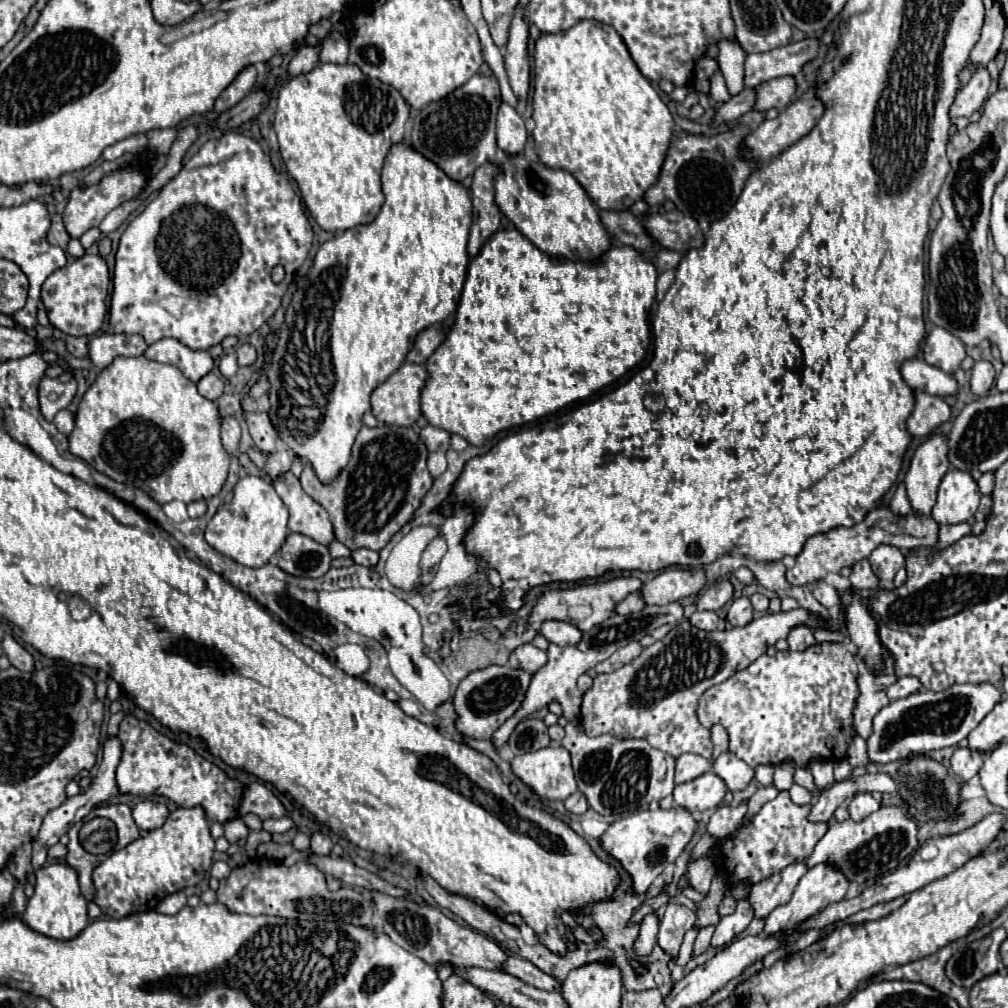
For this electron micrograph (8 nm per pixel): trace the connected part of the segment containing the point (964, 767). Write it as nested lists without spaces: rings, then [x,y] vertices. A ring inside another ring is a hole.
[[[958,747],[954,751],[954,755],[950,757],[950,767],[958,777],[968,781],[974,775],[978,775],[978,771],[982,767],[982,757],[984,755],[980,751],[970,751],[968,747]]]

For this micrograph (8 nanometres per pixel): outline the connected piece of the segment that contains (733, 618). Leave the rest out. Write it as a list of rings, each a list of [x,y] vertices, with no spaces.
[[[738,597],[732,601],[730,609],[728,609],[728,623],[732,627],[744,627],[752,621],[752,603],[748,597]]]

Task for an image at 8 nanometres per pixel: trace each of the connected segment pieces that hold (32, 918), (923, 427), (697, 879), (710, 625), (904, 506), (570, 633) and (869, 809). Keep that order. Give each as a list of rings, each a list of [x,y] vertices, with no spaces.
[[[62,861],[40,867],[36,871],[34,895],[28,899],[26,911],[22,913],[22,921],[42,935],[56,939],[74,939],[88,925],[86,899],[80,893],[76,869]]]
[[[914,391],[914,411],[906,421],[906,431],[912,437],[926,437],[936,431],[950,417],[950,407],[934,395],[926,395],[926,391]]]
[[[710,855],[708,859],[696,859],[690,863],[690,869],[688,869],[690,885],[700,893],[710,889],[710,881],[716,875],[716,863],[712,859],[714,855]]]
[[[694,611],[690,623],[702,631],[714,631],[718,625],[718,615],[714,611]]]
[[[898,483],[898,489],[896,489],[896,493],[894,493],[892,501],[890,501],[890,509],[892,509],[896,515],[908,515],[908,513],[912,511],[904,483]]]
[[[544,621],[540,633],[554,645],[566,647],[566,645],[574,645],[578,643],[578,639],[582,639],[582,631],[578,627],[574,627],[568,621]]]
[[[858,793],[850,803],[850,819],[862,821],[870,813],[878,811],[878,807],[880,807],[880,801],[876,801],[872,793]]]

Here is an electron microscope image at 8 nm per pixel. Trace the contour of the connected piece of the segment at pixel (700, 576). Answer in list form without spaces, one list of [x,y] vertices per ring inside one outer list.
[[[670,569],[654,577],[642,587],[646,605],[666,605],[690,595],[698,595],[706,587],[706,571],[702,569]]]

